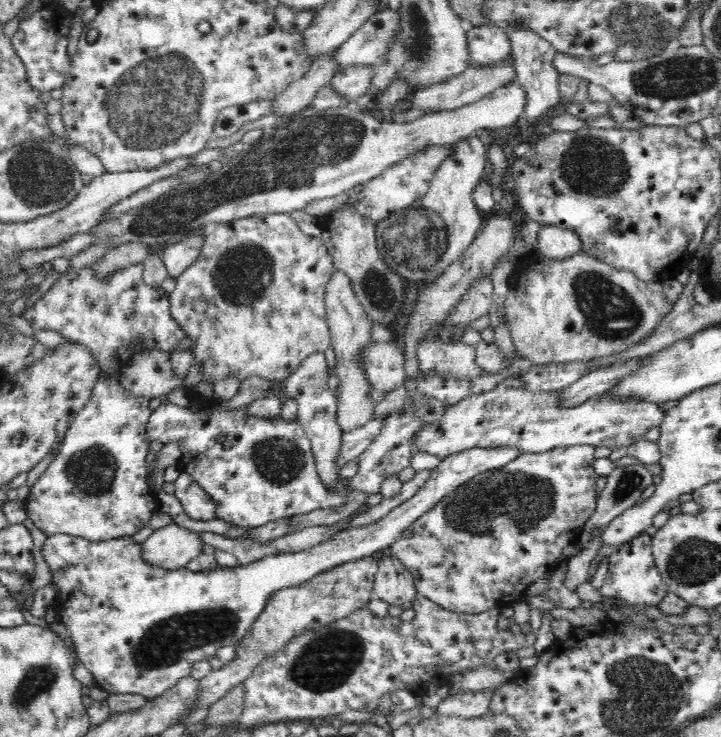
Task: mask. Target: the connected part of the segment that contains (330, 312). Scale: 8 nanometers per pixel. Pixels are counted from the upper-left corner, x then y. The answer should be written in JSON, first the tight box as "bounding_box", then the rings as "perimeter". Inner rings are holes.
{"bounding_box":[324,267,374,434],"perimeter":[[[334,267],[326,283],[324,295],[325,319],[331,332],[331,345],[336,356],[336,367],[332,374],[338,375],[342,383],[340,394],[336,394],[336,401],[338,401],[336,419],[344,434],[364,426],[364,423],[374,415],[374,406],[367,400],[367,390],[370,386],[365,381],[363,368],[359,362],[359,352],[368,341],[373,340],[371,337],[373,323],[357,299],[351,284],[350,277],[338,267]]]}

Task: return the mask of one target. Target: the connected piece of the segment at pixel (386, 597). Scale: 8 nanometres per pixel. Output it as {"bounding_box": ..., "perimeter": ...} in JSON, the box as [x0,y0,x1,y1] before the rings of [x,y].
{"bounding_box":[373,556,417,606],"perimeter":[[[384,556],[378,561],[378,571],[373,584],[373,594],[375,594],[380,600],[388,602],[388,604],[396,604],[396,606],[402,606],[404,602],[412,602],[417,594],[414,580],[406,567],[399,562],[398,557]]]}

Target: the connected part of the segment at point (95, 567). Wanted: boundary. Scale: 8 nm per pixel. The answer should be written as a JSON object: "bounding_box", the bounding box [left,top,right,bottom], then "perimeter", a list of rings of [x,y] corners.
{"bounding_box":[42,448,520,699],"perimeter":[[[502,448],[502,449],[473,449],[466,450],[451,456],[446,459],[430,472],[428,480],[425,481],[424,486],[406,502],[402,502],[400,506],[396,506],[394,510],[388,512],[386,515],[381,516],[378,520],[371,523],[366,523],[363,525],[358,525],[356,527],[350,527],[349,529],[344,529],[336,533],[329,541],[323,542],[316,546],[312,546],[306,550],[301,550],[300,552],[287,552],[286,554],[268,555],[253,564],[243,566],[237,565],[234,568],[226,568],[218,566],[214,571],[206,570],[201,572],[194,572],[186,569],[185,567],[180,568],[176,571],[166,570],[164,568],[153,566],[149,564],[145,558],[142,556],[142,543],[134,542],[131,537],[116,537],[109,539],[98,539],[97,541],[92,541],[92,539],[87,539],[86,537],[81,537],[78,535],[71,534],[53,534],[46,538],[44,546],[42,546],[42,554],[44,555],[44,560],[50,565],[50,572],[52,573],[52,586],[53,590],[56,591],[56,599],[53,603],[53,609],[57,614],[59,621],[64,624],[66,632],[69,635],[70,642],[74,646],[74,653],[76,658],[84,664],[84,666],[92,673],[94,680],[96,680],[96,686],[106,690],[111,694],[141,694],[147,699],[156,698],[161,695],[165,690],[168,690],[171,686],[179,681],[182,677],[191,674],[193,664],[195,662],[200,662],[201,660],[207,661],[217,661],[217,654],[220,648],[224,646],[235,647],[237,643],[245,637],[245,634],[249,631],[250,625],[254,622],[254,619],[260,614],[263,606],[266,604],[266,599],[275,590],[280,590],[282,587],[297,585],[298,583],[308,582],[310,578],[314,578],[315,575],[320,574],[324,570],[330,570],[331,567],[340,566],[344,562],[350,562],[358,560],[359,558],[370,557],[380,550],[386,550],[386,548],[393,548],[393,545],[401,538],[407,528],[410,528],[414,522],[420,518],[420,516],[427,514],[428,511],[443,500],[450,492],[453,492],[460,486],[463,482],[470,481],[472,478],[486,472],[488,470],[498,469],[499,467],[506,466],[508,462],[512,462],[520,456],[517,449]]]}

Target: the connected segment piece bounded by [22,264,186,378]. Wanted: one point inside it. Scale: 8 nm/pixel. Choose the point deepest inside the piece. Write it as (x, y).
(117, 317)

